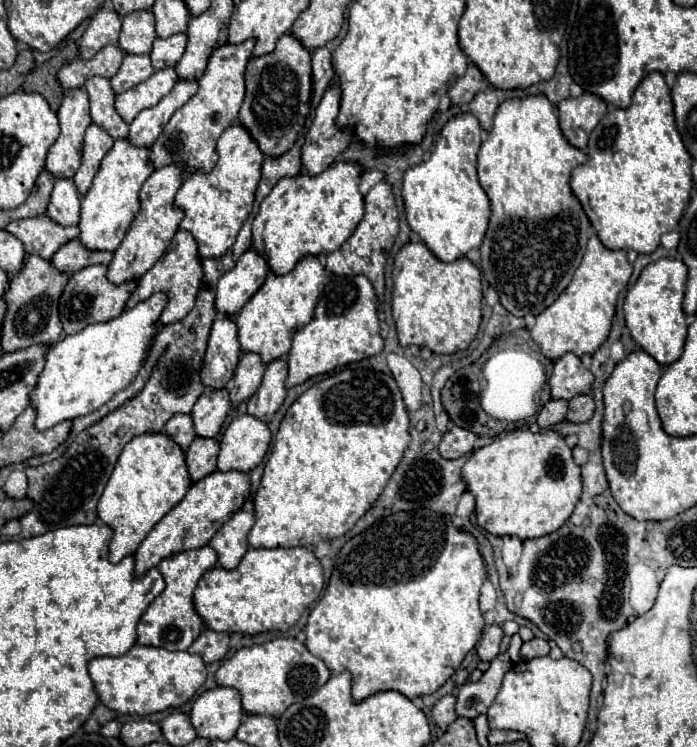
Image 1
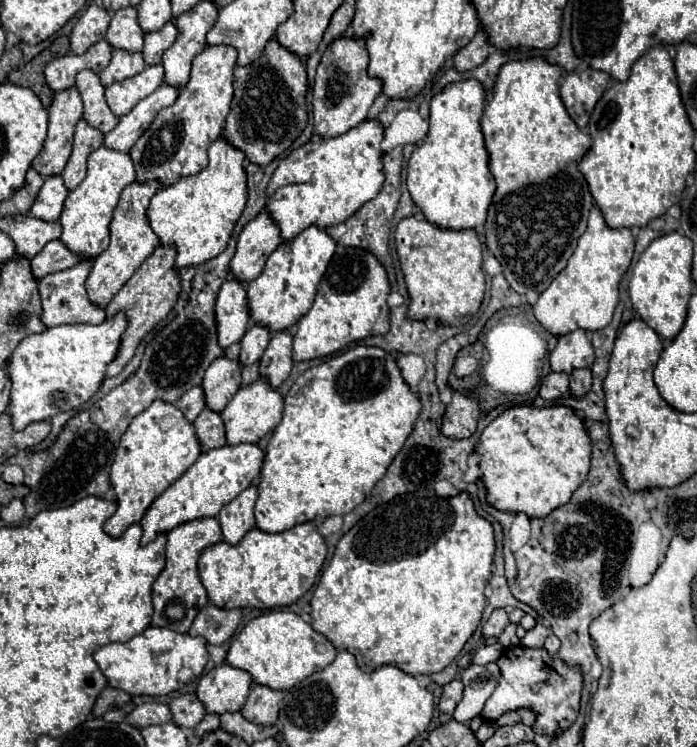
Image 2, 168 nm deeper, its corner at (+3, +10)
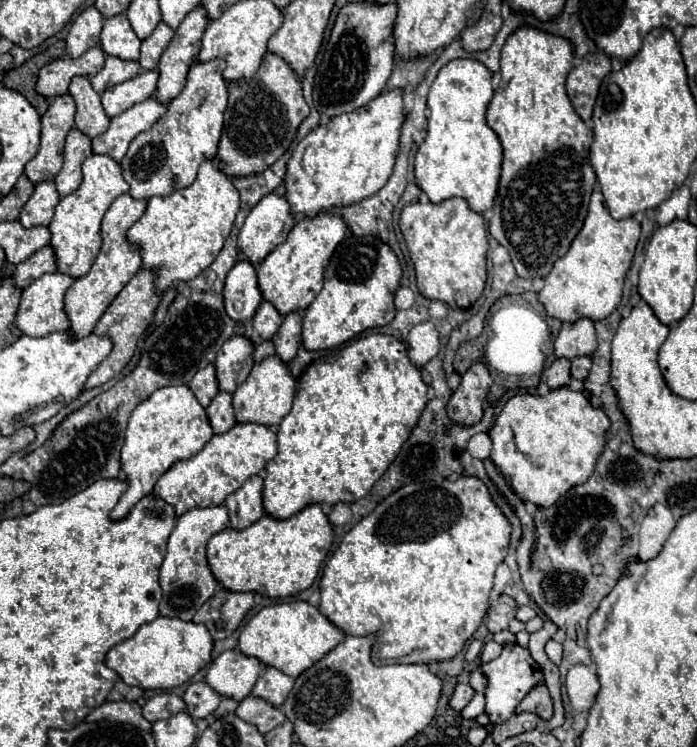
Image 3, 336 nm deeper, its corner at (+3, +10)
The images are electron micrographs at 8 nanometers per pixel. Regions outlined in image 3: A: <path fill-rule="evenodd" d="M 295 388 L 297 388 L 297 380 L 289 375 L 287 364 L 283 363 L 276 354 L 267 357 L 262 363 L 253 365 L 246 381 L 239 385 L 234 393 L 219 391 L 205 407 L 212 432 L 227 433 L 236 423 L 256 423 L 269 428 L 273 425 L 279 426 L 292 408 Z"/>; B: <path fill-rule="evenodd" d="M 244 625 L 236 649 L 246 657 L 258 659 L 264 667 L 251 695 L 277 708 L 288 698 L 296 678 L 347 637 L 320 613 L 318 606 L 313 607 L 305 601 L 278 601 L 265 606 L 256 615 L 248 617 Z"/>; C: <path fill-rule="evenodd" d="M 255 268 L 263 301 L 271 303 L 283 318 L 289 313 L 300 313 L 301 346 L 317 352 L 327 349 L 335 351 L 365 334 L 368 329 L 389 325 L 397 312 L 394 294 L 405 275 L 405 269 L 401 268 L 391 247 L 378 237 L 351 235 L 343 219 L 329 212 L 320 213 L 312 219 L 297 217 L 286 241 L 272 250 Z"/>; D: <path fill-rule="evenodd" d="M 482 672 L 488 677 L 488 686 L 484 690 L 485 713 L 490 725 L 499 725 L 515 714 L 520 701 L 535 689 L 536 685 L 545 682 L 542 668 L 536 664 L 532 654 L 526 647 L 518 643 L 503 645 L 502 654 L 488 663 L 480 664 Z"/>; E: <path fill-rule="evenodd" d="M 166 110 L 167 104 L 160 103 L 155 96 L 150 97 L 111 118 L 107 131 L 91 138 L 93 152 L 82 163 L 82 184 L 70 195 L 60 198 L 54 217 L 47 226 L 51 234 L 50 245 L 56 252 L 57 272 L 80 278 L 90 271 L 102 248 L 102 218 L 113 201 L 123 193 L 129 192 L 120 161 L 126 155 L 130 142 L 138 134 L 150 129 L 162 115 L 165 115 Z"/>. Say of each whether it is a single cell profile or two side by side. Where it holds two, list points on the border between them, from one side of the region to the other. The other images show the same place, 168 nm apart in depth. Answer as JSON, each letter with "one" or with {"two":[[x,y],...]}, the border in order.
{"A":{"two":[[231,393],[231,405],[236,422]]},"B":{"two":[[264,668],[266,666],[273,666],[295,679]]},"C":{"two":[[348,233],[335,247],[325,266],[321,288],[302,314]]},"D":"one","E":{"two":[[93,152],[107,154],[119,164]]}}

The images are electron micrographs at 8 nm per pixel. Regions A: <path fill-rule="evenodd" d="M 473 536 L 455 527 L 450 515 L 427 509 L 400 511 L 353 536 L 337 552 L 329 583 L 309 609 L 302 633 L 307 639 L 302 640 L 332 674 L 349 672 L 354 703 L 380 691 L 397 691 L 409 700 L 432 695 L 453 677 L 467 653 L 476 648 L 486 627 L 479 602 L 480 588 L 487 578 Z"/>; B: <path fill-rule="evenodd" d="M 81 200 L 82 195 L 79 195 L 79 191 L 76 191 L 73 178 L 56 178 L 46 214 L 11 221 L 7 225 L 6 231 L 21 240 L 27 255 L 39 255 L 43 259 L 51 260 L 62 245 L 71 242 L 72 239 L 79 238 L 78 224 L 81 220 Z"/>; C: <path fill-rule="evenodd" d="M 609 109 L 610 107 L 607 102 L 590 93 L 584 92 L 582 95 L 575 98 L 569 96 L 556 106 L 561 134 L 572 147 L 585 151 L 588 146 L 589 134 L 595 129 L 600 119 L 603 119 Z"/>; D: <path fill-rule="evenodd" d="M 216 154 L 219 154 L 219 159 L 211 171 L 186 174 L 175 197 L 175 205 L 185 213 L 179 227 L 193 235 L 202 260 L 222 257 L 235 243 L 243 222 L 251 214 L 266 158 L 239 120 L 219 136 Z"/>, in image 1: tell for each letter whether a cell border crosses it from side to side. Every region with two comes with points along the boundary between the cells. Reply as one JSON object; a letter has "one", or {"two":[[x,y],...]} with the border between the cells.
{"A":"one","B":{"two":[[46,213],[60,224],[77,225]]},"C":"one","D":"one"}

